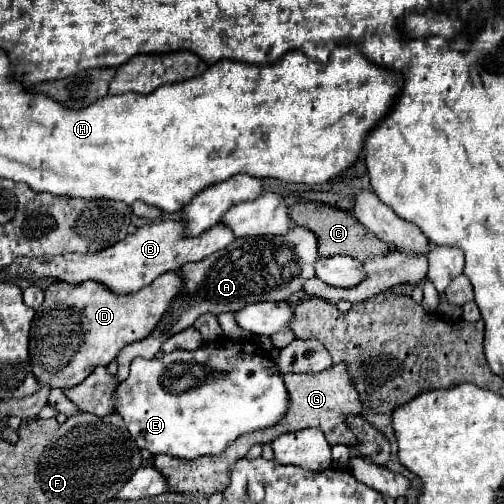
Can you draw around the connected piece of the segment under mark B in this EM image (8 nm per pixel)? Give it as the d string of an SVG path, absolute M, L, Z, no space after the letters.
M156 221L148 223L136 229L136 233L128 235L124 241L102 249L100 253L70 253L70 255L60 255L52 259L18 259L12 263L6 271L10 275L20 275L30 281L38 281L44 277L56 277L66 283L84 283L84 281L100 281L114 293L134 293L140 291L142 287L150 285L158 275L176 271L184 263L190 261L202 261L204 257L228 247L236 239L234 231L226 227L224 223L214 225L212 229L204 231L200 237L190 237L186 235L186 225L184 221Z

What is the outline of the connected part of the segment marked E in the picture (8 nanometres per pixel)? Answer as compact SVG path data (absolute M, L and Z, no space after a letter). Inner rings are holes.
M216 339L216 341L210 341L210 343L204 343L198 351L182 351L182 349L176 349L172 353L166 353L162 355L160 359L134 359L132 365L130 365L130 375L126 381L122 381L116 389L116 411L122 415L132 439L136 441L136 445L140 449L148 449L152 455L158 455L158 453L168 453L168 455L174 455L174 457L180 457L180 459L196 459L196 457L204 457L204 455L220 455L224 453L224 449L236 441L238 437L246 435L246 433L252 433L252 431L258 431L258 429L268 429L268 427L274 427L276 423L280 423L284 419L284 415L288 413L288 405L290 405L290 395L284 387L284 381L282 381L282 375L278 371L274 371L274 359L256 347L256 343L252 341L230 341L226 343L228 339Z

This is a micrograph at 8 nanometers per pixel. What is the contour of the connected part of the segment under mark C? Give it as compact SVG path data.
M298 201L294 205L288 207L288 213L292 217L292 221L300 227L306 227L310 231L314 231L318 235L318 253L322 257L330 257L330 255L350 255L356 257L360 261L378 257L378 255L388 253L394 249L394 245L385 243L368 233L366 229L362 229L362 225L356 221L356 217L344 209L332 207L332 205L324 205L324 203L314 203L314 201Z

